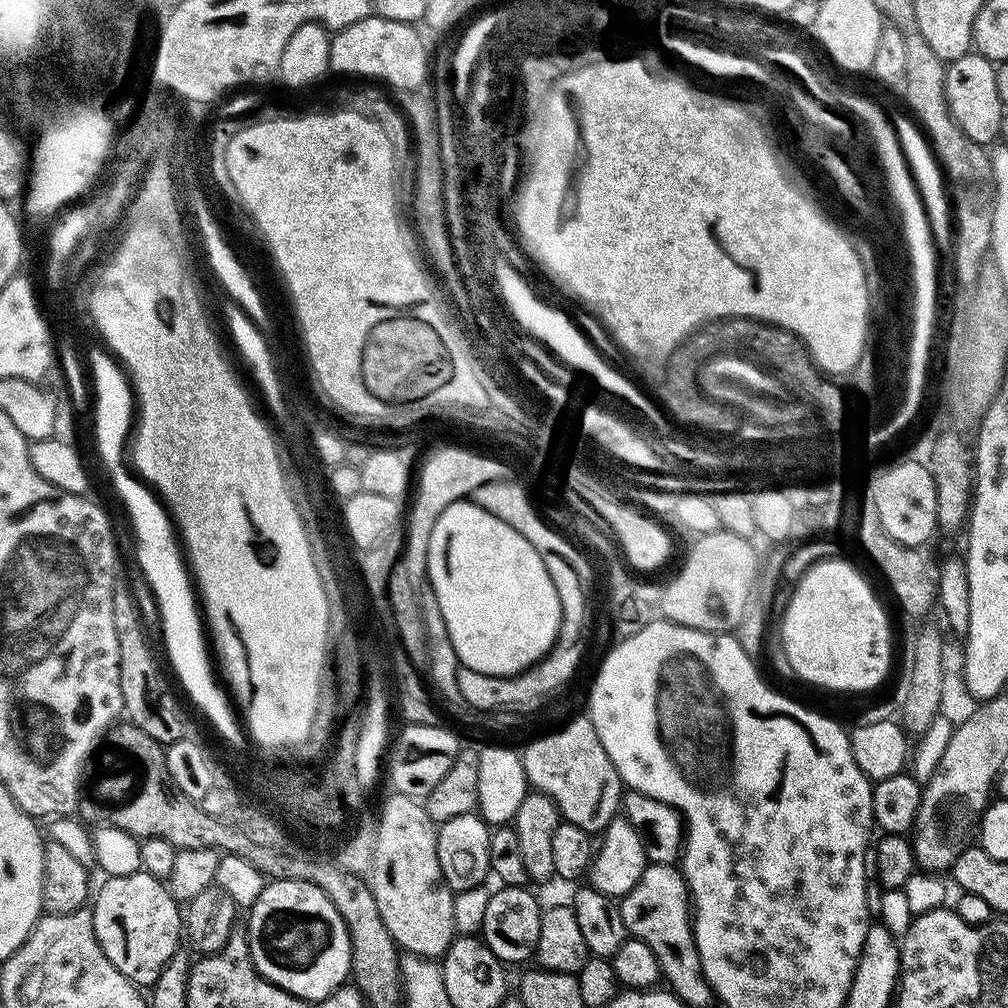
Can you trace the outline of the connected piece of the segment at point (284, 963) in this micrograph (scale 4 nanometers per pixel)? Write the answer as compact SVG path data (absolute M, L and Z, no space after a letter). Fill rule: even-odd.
M273 879L247 913L250 958L262 978L300 1000L324 1000L345 983L352 968L352 933L334 902L309 881Z

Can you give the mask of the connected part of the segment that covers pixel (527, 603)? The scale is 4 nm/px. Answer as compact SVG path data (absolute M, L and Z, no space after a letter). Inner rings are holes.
M471 499L452 504L440 515L438 522L434 522L428 551L427 583L437 598L459 663L483 675L490 676L501 670L530 669L552 652L556 635L562 632L558 589L542 562L539 550L530 546L518 530L472 503Z

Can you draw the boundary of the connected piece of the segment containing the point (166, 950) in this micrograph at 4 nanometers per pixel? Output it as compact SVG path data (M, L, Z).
M143 870L134 874L126 874L125 876L110 876L103 881L105 884L95 889L94 899L90 904L92 921L94 922L94 934L98 938L98 946L102 946L102 954L106 954L106 958L110 958L110 962L114 962L114 966L118 966L118 970L122 970L122 974L126 974L126 978L130 978L130 982L137 986L151 986L154 982L158 982L158 974L162 974L162 970L166 970L166 962L170 962L170 958L174 958L176 952L182 948L182 908L172 893L168 891L168 885L163 880L154 878L148 872Z

